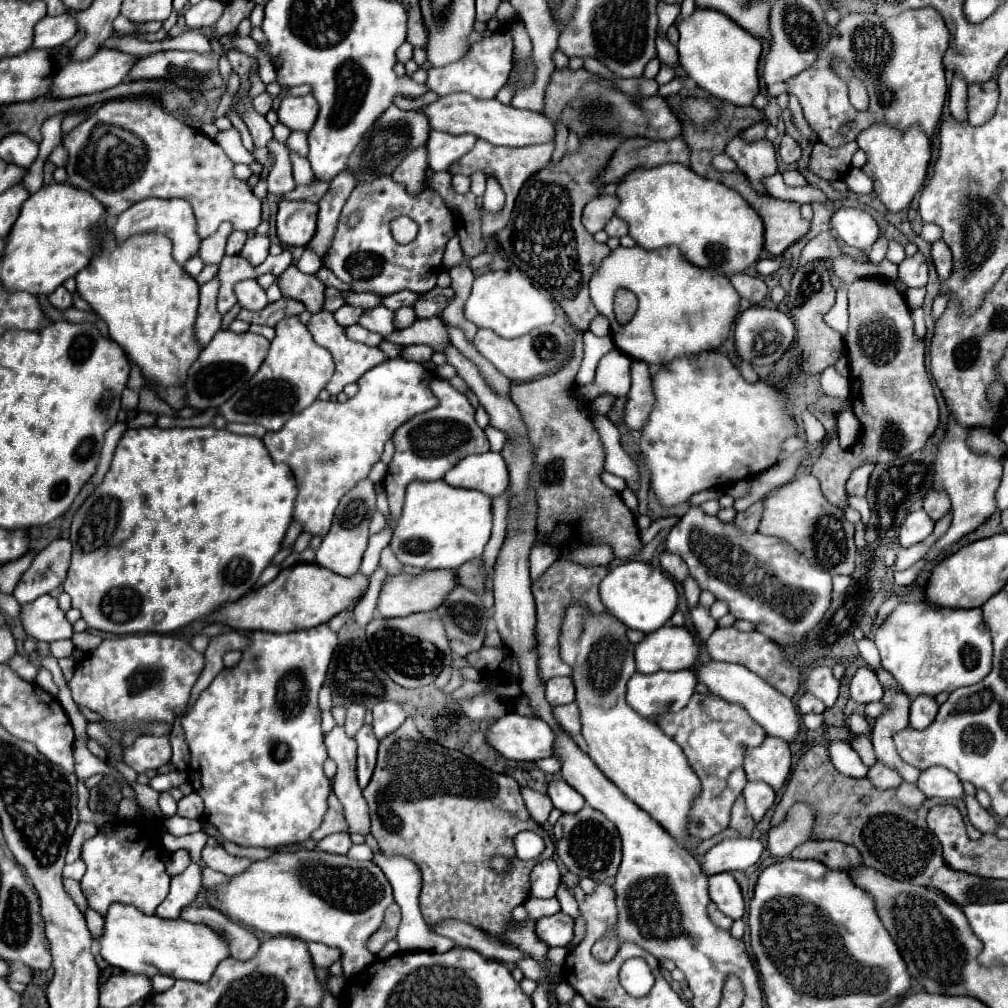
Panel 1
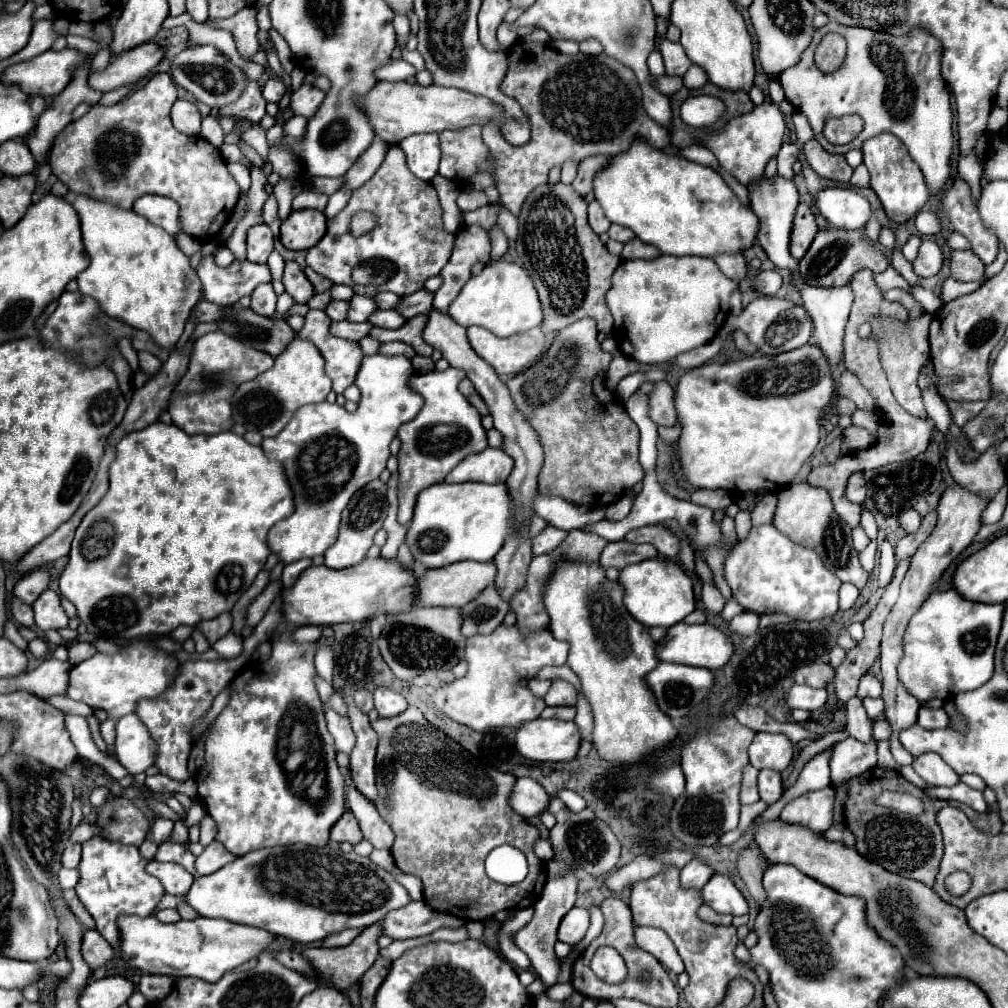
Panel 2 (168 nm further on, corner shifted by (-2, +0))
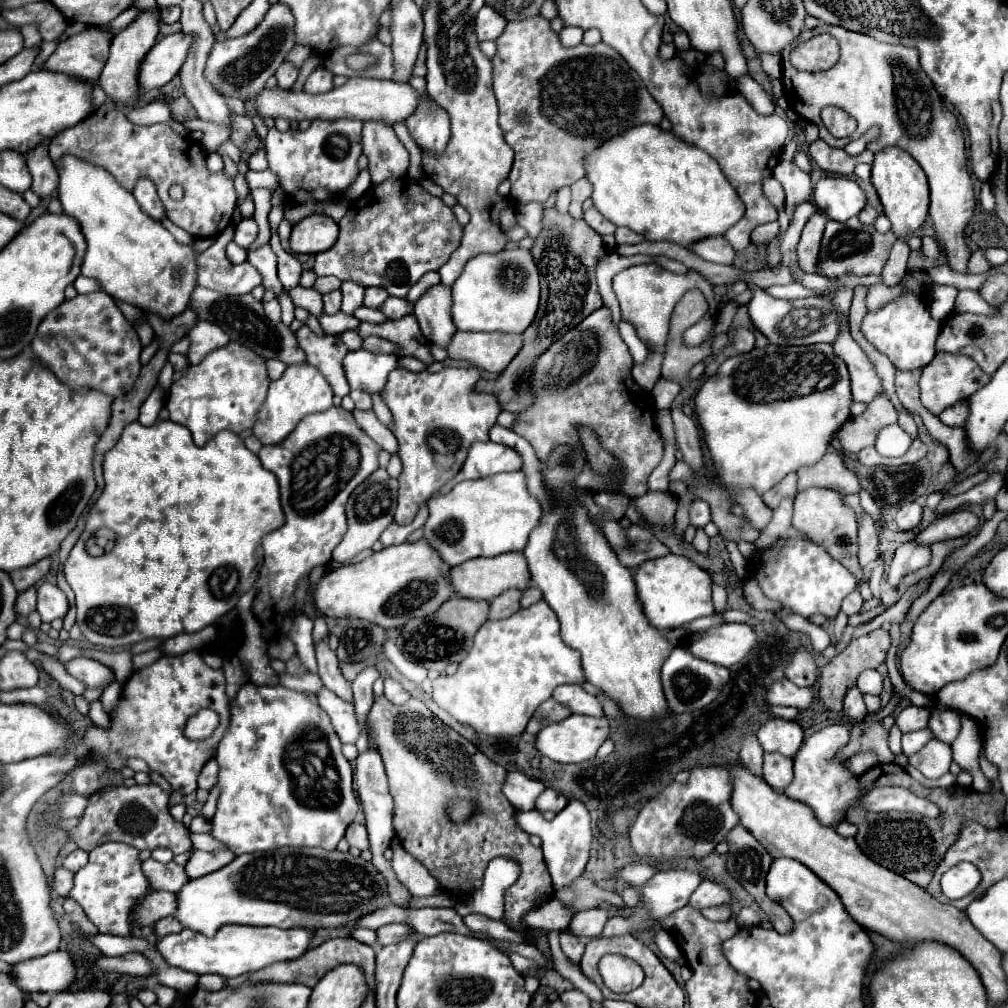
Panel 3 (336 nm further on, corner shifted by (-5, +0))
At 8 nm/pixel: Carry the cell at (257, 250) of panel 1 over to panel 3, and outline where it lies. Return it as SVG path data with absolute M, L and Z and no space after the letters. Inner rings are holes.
M246 218L246 220L240 220L236 224L236 236L234 236L234 242L242 248L250 248L250 244L256 240L258 236L258 224L254 222L254 218Z

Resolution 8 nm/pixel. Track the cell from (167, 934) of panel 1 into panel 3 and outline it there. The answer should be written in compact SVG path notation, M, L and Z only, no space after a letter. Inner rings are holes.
M228 924L222 926L216 936L208 938L200 932L192 932L190 928L184 928L178 934L162 936L156 942L156 950L162 954L162 958L176 968L182 968L186 972L194 974L220 974L224 978L236 978L244 972L256 972L262 970L274 962L280 960L294 960L302 956L308 950L308 944L312 940L314 932L306 928L258 928L258 926L240 926L240 924Z

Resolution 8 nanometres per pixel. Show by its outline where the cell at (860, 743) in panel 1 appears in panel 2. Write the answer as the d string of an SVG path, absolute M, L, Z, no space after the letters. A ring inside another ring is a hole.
M851 698L847 704L845 704L845 710L847 710L847 732L865 742L865 740L871 740L873 736L873 720L867 716L865 708L863 708L863 702L859 698Z

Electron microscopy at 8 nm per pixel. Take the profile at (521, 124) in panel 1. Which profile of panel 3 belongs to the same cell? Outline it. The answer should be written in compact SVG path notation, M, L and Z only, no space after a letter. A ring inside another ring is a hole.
M350 78L344 86L340 88L332 88L326 94L306 94L306 92L290 92L290 90L262 90L256 98L256 106L260 116L264 118L286 118L286 120L314 120L314 118L322 118L322 120L338 120L338 118L356 118L362 122L368 120L382 120L384 124L398 124L408 120L408 116L412 116L412 112L416 112L418 104L422 100L432 100L428 96L428 92L418 92L416 88L412 88L408 82L404 84L396 84L394 80L374 80L374 78Z

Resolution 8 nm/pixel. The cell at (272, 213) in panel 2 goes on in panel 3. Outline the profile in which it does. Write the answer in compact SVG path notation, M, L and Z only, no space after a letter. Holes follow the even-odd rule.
M274 230L272 232L272 238L270 238L270 246L274 250L274 254L278 256L278 278L282 282L282 286L286 290L292 290L300 284L300 274L302 274L302 266L300 262L296 260L296 256L292 256L290 252L286 252L280 244L280 238L278 238L278 232Z

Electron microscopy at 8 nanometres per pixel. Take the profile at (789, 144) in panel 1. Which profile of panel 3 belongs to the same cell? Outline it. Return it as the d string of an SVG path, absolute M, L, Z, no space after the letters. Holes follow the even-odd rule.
M780 160L778 168L774 170L774 178L782 184L786 192L786 212L792 216L796 204L806 202L812 194L812 182L806 172L802 172L792 160Z

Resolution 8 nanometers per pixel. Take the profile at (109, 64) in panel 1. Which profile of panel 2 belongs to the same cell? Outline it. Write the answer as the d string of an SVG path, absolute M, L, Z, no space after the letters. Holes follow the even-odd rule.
M155 42L141 44L109 62L103 72L89 76L89 86L101 92L111 92L121 86L137 84L155 74L155 68L163 62L165 50Z

